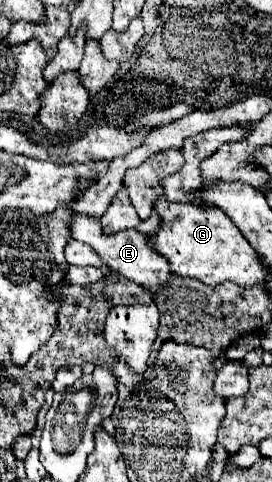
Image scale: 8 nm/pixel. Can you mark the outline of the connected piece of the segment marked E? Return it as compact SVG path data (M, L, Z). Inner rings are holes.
M73 214L71 234L73 234L75 240L89 244L113 272L117 272L117 274L129 278L131 282L147 288L151 294L157 294L157 290L161 286L165 286L165 282L169 282L169 278L173 276L171 270L169 270L169 260L165 260L165 256L157 254L149 246L149 236L147 234L141 234L137 230L121 230L117 234L105 236L103 230L101 230L101 222L95 220L95 218L87 218L83 214Z

